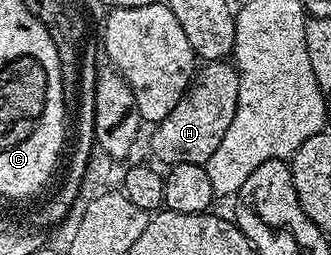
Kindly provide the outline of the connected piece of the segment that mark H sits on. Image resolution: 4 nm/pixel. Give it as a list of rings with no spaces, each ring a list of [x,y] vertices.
[[[206,62],[196,68],[195,74],[189,88],[179,97],[179,105],[163,117],[163,121],[156,124],[153,135],[153,155],[158,159],[158,164],[172,165],[175,163],[200,163],[204,164],[215,153],[215,148],[219,146],[219,141],[223,141],[223,133],[227,133],[227,125],[235,121],[235,109],[239,101],[239,77],[237,68],[232,62]]]

